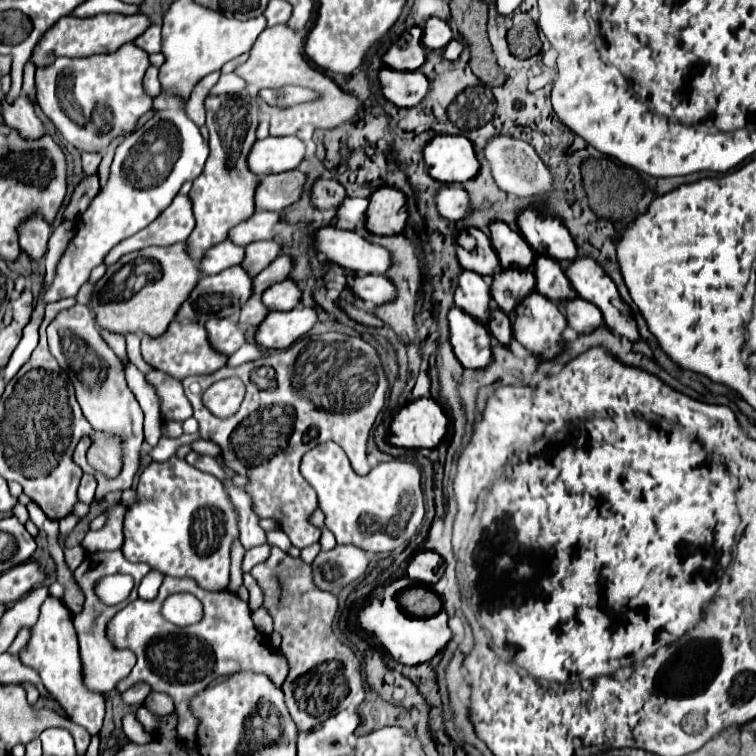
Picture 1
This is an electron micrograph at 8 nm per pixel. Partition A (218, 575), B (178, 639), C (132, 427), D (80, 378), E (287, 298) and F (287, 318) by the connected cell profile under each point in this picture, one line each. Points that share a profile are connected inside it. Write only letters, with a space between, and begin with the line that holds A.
A
B
C D
E
F

